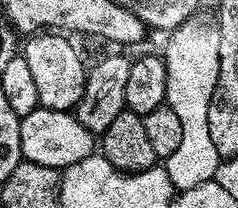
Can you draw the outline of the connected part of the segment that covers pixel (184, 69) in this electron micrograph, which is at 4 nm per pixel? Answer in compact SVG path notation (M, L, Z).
M199 18L185 20L166 36L167 44L161 48L165 61L165 106L173 109L181 121L181 145L165 160L169 181L176 192L212 182L221 162L209 137L209 101L213 101L213 89L217 87L217 73L221 65L219 24L214 18Z

